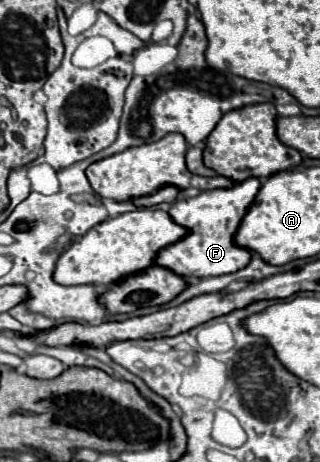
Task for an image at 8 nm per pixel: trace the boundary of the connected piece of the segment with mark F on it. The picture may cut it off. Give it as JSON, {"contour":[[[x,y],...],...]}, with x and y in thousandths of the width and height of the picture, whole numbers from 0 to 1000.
{"contour":[[[775,385],[713,411],[656,411],[656,416],[625,416],[619,424],[575,429],[538,442],[538,476],[575,494],[594,498],[594,506],[513,541],[494,545],[488,571],[531,580],[556,597],[606,597],[606,602],[644,602],[644,597],[694,597],[694,593],[725,593],[775,576],[788,563],[788,550],[769,537],[750,537],[731,524],[731,511],[750,494],[750,481],[763,463],[775,459],[781,442],[794,437],[800,420],[813,411],[813,390],[806,385]]]}

